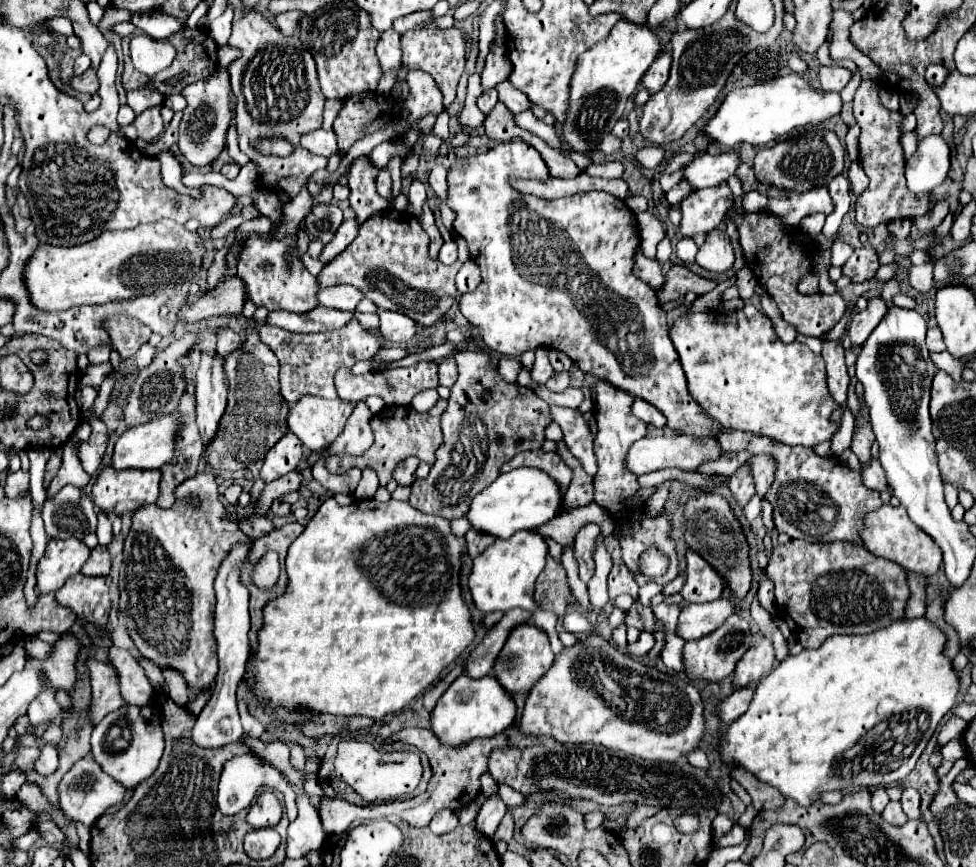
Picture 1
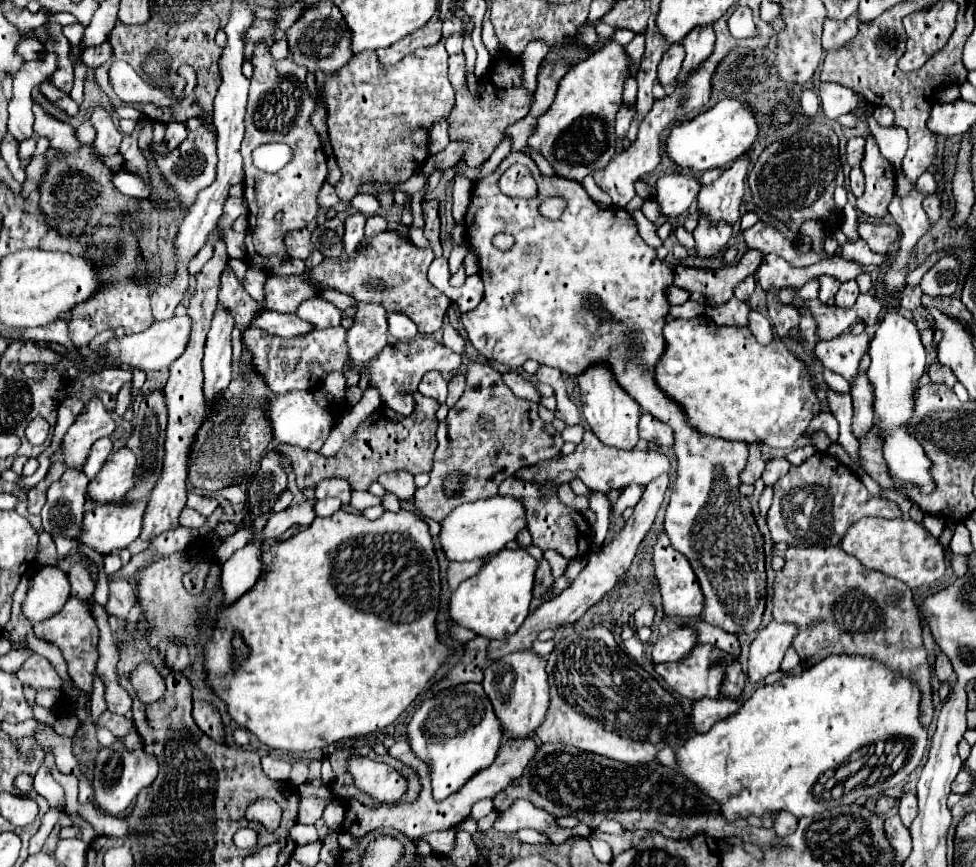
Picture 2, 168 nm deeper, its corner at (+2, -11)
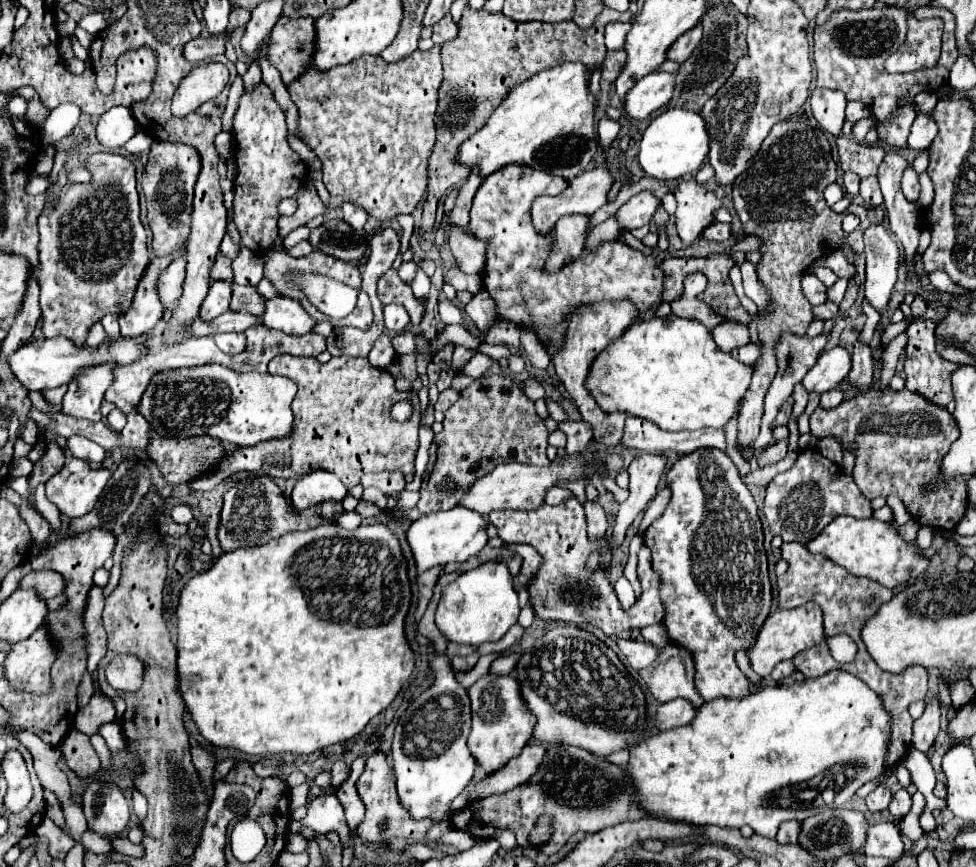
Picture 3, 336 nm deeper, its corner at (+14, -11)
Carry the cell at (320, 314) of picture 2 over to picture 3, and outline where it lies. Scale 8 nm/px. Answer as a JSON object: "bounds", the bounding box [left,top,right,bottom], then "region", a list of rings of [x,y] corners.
{"bounds":[262,296,316,334],"region":[[[278,296],[266,302],[266,312],[262,314],[264,326],[272,330],[280,330],[286,334],[308,334],[314,330],[316,320],[302,308],[300,300],[292,300],[288,296]]]}

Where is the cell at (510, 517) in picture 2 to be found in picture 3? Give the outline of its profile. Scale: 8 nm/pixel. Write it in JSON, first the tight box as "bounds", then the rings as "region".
{"bounds":[406,506,488,572],"region":[[[456,506],[446,512],[420,516],[418,520],[410,524],[410,530],[406,532],[414,558],[416,558],[418,572],[424,572],[438,564],[444,566],[448,562],[464,562],[476,556],[488,544],[486,528],[488,528],[486,516],[476,514],[476,510],[468,510],[466,506]]]}

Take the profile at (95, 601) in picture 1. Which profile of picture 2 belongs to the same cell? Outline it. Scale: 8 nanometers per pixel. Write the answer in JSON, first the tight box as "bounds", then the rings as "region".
{"bounds":[34,598,98,696],"region":[[[68,598],[68,602],[60,610],[60,614],[56,614],[56,618],[52,618],[48,622],[40,622],[40,626],[34,626],[34,634],[40,640],[52,642],[54,646],[60,648],[60,652],[68,664],[70,678],[86,696],[90,696],[92,682],[94,682],[94,670],[96,670],[96,662],[98,662],[98,648],[96,648],[98,646],[98,630],[96,630],[92,612],[88,610],[88,602],[80,602],[78,598]]]}

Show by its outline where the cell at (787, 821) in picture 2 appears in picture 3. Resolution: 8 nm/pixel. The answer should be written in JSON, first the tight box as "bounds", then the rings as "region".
{"bounds":[776,820,800,844],"region":[[[796,820],[782,822],[780,828],[778,828],[778,834],[776,834],[776,840],[780,844],[796,844],[798,842],[798,832],[800,832],[800,822],[796,822]]]}

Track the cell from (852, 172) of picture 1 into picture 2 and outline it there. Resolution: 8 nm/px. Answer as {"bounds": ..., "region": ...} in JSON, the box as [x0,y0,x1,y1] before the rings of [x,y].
{"bounds":[850,168,864,198],"region":[[[852,168],[850,172],[850,190],[856,198],[860,198],[864,192],[864,174],[860,168]]]}

